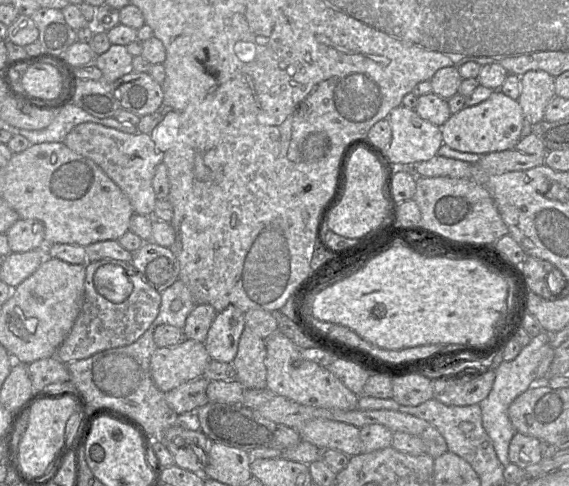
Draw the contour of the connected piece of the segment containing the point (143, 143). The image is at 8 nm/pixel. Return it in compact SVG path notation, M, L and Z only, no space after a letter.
M85 122L75 126L63 143L72 151L95 162L129 199L136 214L153 216L156 196L152 179L164 153L153 142L151 135L129 134L97 123Z

